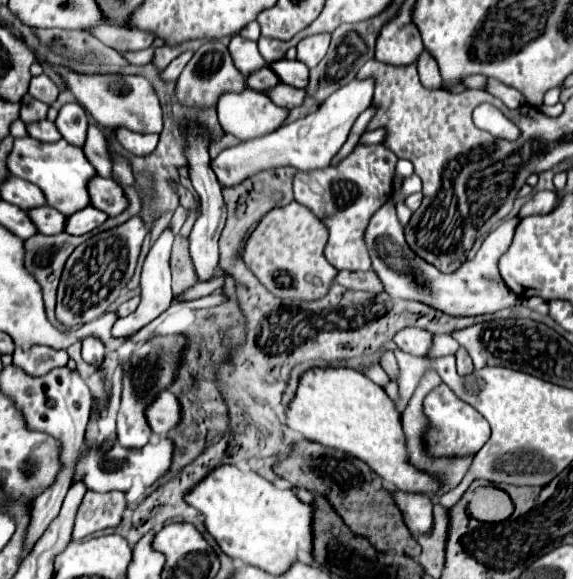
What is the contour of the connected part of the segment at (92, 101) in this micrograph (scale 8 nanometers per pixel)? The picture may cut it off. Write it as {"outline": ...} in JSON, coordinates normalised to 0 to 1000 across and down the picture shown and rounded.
{"outline":[[[101,117],[101,128],[115,138],[119,155],[133,166],[140,180],[164,200],[175,218],[188,221],[223,221],[230,228],[283,228],[283,190],[279,176],[262,149],[262,142],[248,131],[206,131],[206,128],[182,128],[182,131],[147,131],[133,124],[119,124]]]}

